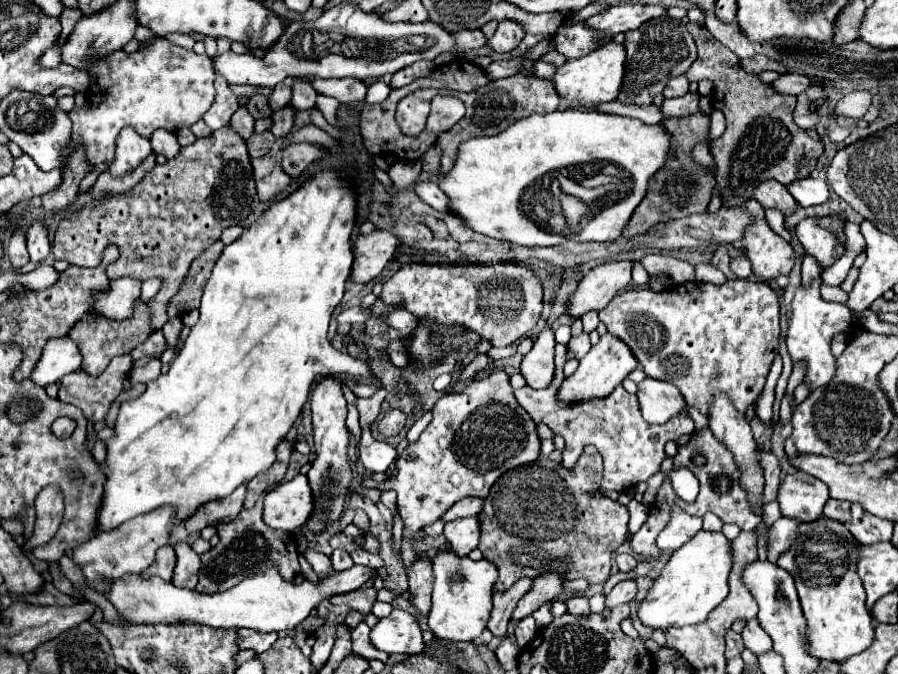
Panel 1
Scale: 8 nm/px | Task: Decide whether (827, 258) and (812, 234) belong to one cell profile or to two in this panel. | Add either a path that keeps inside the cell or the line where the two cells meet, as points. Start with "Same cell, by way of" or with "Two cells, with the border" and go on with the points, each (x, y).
Same cell, by way of (813, 247)

